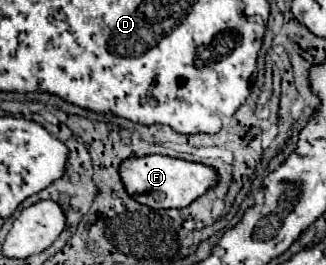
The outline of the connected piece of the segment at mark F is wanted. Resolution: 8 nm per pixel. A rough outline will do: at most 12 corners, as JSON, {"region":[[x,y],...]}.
{"region":[[146,155],[122,163],[142,205],[182,209],[216,187],[218,171]]}

